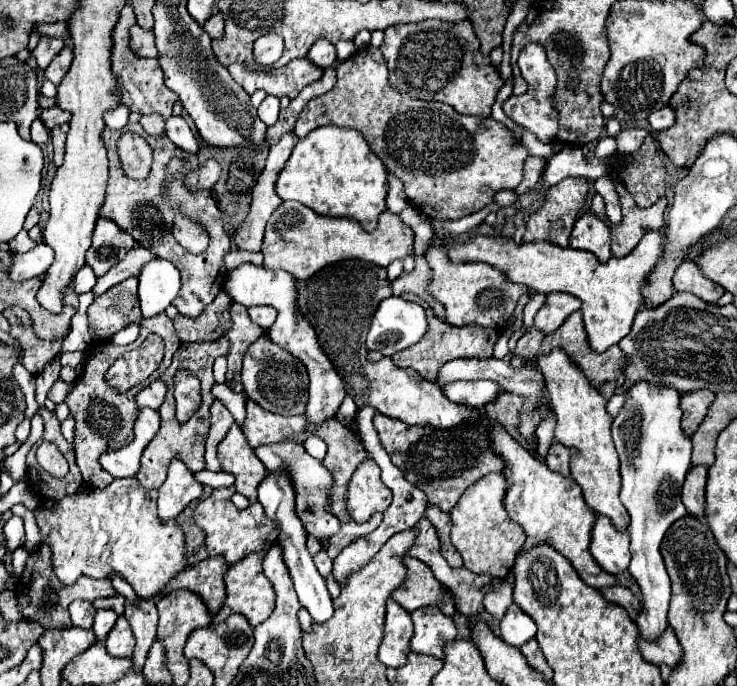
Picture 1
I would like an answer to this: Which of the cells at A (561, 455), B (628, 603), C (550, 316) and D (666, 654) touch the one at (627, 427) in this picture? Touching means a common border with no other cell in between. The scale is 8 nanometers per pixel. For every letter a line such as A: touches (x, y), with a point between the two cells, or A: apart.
A: apart
B: touches (640, 610)
C: apart
D: touches (653, 639)

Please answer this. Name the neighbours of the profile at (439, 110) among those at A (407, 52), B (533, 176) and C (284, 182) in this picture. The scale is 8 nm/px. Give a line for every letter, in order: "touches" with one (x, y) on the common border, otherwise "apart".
A: touches (420, 98)
B: touches (522, 172)
C: touches (359, 132)

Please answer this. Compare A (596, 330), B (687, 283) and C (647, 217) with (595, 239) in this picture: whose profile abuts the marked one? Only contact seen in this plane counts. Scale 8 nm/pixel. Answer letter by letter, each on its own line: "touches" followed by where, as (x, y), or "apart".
A: touches (590, 252)
B: apart
C: touches (610, 240)

